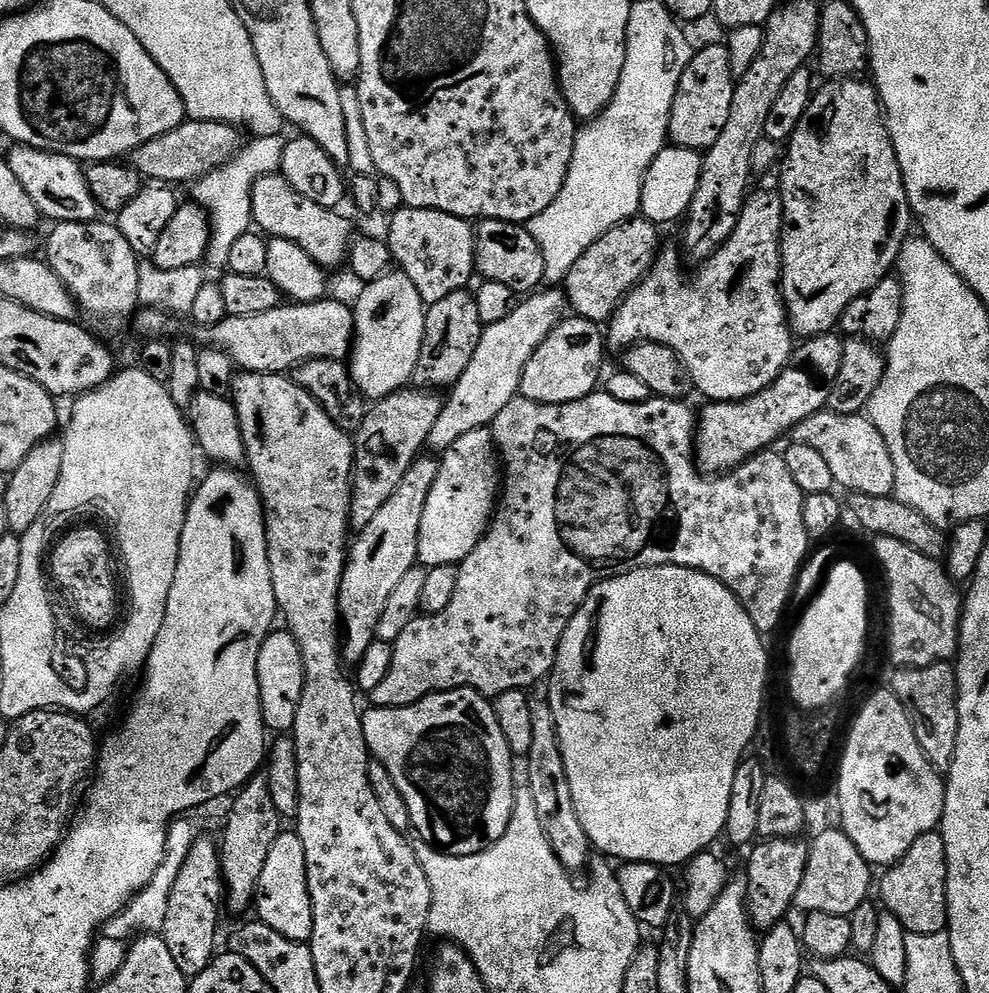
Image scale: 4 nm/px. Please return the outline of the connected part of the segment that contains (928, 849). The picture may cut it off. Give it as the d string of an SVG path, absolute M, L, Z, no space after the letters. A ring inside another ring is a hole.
M939 831L927 832L906 850L906 854L897 864L891 865L884 877L879 877L878 892L884 899L883 907L900 919L904 931L914 934L938 934L948 927L948 863L946 862L946 846L944 837Z

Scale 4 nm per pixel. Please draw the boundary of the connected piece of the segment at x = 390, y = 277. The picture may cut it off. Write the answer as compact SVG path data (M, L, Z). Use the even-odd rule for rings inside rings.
M389 270L361 288L364 289L354 303L356 334L350 353L350 371L362 395L375 402L409 387L415 377L426 306L414 282L399 270Z

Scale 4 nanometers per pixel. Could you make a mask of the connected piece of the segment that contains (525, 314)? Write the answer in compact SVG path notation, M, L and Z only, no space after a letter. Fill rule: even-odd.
M548 286L521 299L514 311L506 314L506 318L502 318L502 322L487 325L480 336L478 350L474 350L474 358L470 358L470 366L466 366L462 378L458 378L458 382L452 385L447 393L442 414L438 414L438 422L434 422L434 427L430 429L426 445L427 451L432 454L443 454L446 450L450 450L450 446L454 446L454 442L458 442L458 438L470 434L470 430L478 430L492 425L494 418L498 418L498 414L502 414L502 409L510 406L513 398L520 395L522 374L526 370L526 362L530 362L534 350L538 350L538 346L542 346L542 342L546 342L550 330L559 326L565 316L566 297L563 291L559 287Z

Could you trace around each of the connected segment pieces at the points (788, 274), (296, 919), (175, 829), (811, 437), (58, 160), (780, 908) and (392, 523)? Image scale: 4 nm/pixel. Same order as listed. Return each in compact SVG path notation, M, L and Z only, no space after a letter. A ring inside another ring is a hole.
M832 78L815 89L812 100L808 103L806 114L802 114L802 122L794 130L794 134L786 141L788 153L784 156L784 165L780 168L780 185L778 191L784 207L784 221L780 230L780 292L784 296L784 309L788 311L788 323L793 333L800 338L821 336L824 332L833 331L839 325L842 314L854 298L864 296L879 280L885 279L893 271L896 259L905 240L909 239L908 227L913 227L912 207L908 205L906 186L902 178L902 170L898 166L896 151L888 133L886 113L881 105L880 96L875 87L864 78Z
M281 831L280 837L270 846L270 854L266 858L266 866L262 869L262 878L256 891L254 912L257 912L259 923L270 926L270 930L278 930L282 938L290 938L299 944L311 941L314 930L314 910L310 902L310 886L306 878L306 850L302 850L302 838L295 831Z
M177 818L168 825L166 838L166 854L162 866L148 885L123 908L114 918L106 921L102 929L104 938L120 939L128 942L141 934L160 934L166 926L166 910L170 906L170 890L174 890L174 882L178 879L178 870L182 870L182 862L186 862L186 854L190 854L190 846L198 838L198 831L188 818Z
M827 410L814 414L806 422L806 443L814 446L830 465L836 484L848 488L849 493L878 494L890 496L895 493L894 462L882 434L867 415L840 416Z
M12 146L6 152L10 170L22 182L26 194L30 194L34 206L38 206L41 217L49 221L77 220L90 222L101 215L100 207L94 202L94 194L90 194L90 186L86 186L86 174L81 161L70 158L66 154L44 152L40 148Z
M778 838L777 840L761 839L759 843L751 849L752 853L748 856L748 876L746 883L748 885L748 917L752 919L752 926L757 930L767 930L774 925L781 923L788 911L793 911L798 894L798 886L802 886L802 874L806 874L806 862L808 861L809 845L803 844L803 839Z
M426 454L416 459L410 470L406 470L406 478L402 478L398 490L390 494L382 510L378 510L378 515L365 528L359 529L357 536L360 537L351 541L338 594L342 656L349 665L359 664L366 650L370 650L370 646L377 640L376 631L382 610L386 610L391 592L398 587L398 581L406 575L406 570L417 567L422 510L426 510L426 498L430 498L430 486L434 486L434 478L438 478L439 469L439 459Z

